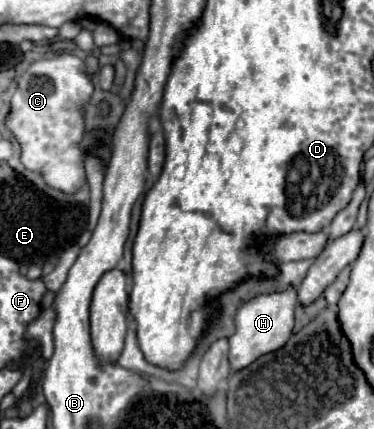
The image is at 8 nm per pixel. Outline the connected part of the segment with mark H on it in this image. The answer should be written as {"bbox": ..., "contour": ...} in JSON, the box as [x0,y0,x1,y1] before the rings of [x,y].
{"bbox":[228,288,298,372],"contour":[[[288,288],[280,294],[266,294],[258,296],[252,302],[244,304],[236,314],[236,334],[228,340],[230,342],[230,368],[232,372],[244,370],[244,366],[250,366],[260,354],[270,354],[272,350],[280,350],[284,342],[292,336],[294,328],[294,308],[298,306],[296,290]]]}

